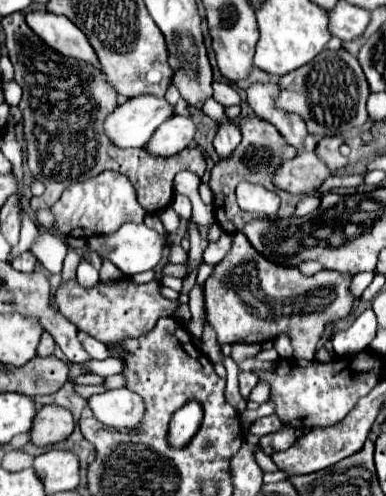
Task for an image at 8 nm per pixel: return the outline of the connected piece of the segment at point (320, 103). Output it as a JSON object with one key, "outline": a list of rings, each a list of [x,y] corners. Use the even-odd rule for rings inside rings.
{"outline":[[[344,49],[320,51],[310,63],[280,77],[280,87],[280,109],[294,111],[300,117],[304,117],[310,135],[342,135],[346,131],[362,127],[368,121],[366,101],[370,95],[370,87],[356,57],[352,57]]]}

